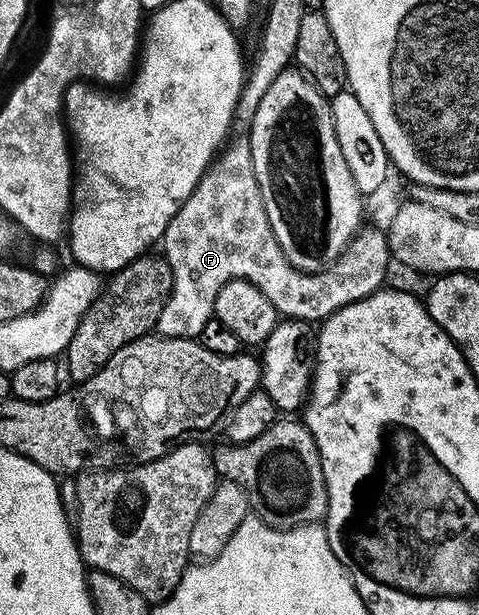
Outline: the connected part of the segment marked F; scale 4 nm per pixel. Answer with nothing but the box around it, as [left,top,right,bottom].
[154,136,393,338]

